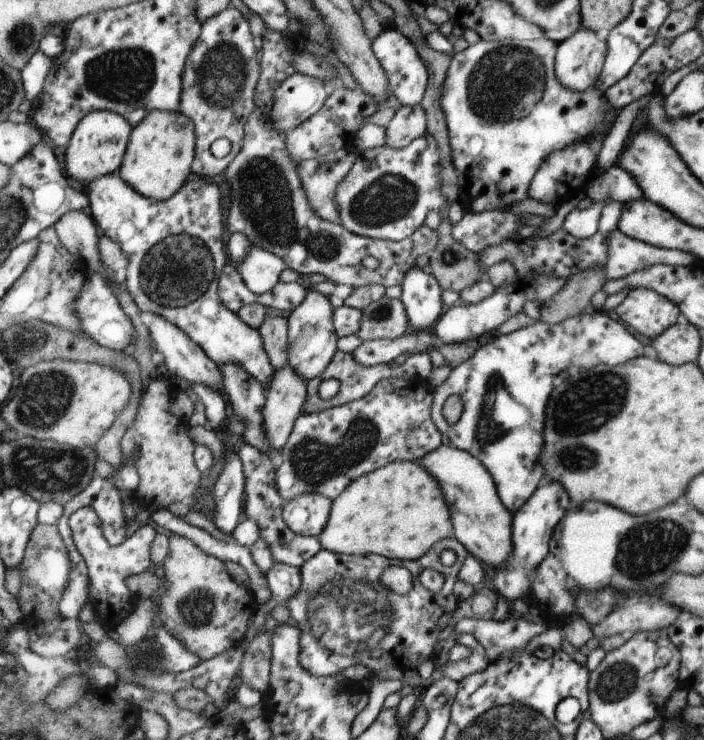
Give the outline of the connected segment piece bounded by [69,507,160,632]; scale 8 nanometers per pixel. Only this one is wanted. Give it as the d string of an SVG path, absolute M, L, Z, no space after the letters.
M93 507L79 509L70 516L69 522L76 547L86 560L91 586L91 601L96 619L106 631L111 632L117 626L121 626L135 609L138 597L131 592L130 588L127 588L125 578L151 569L153 566L152 544L160 530L151 521L141 524L130 532L125 542L119 546L113 546L104 535L101 518Z

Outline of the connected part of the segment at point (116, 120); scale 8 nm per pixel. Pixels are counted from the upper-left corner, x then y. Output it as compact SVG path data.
M109 110L93 111L77 126L66 148L66 172L83 185L119 171L124 162L134 127L125 117Z

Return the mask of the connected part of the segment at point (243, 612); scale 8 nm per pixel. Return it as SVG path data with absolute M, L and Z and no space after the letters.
M169 534L169 537L170 552L163 564L169 586L160 600L159 621L189 652L197 654L201 661L211 660L241 645L261 603L257 603L249 587L233 580L219 558L203 552L189 538L177 534Z

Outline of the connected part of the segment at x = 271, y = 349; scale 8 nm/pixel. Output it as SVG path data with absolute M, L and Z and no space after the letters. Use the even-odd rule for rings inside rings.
M266 315L259 325L258 332L263 341L264 352L268 354L268 360L272 368L277 370L285 365L285 350L287 350L287 338L285 338L285 320L283 318L271 318Z

